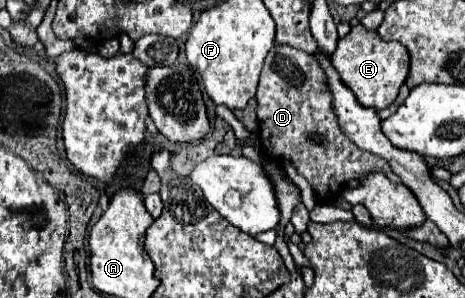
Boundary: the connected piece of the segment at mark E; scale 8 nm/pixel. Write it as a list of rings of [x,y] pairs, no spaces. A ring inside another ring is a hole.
[[[362,24],[354,26],[348,36],[338,40],[338,48],[330,60],[342,78],[342,84],[354,92],[356,100],[364,108],[374,110],[384,110],[396,100],[398,88],[404,84],[410,68],[408,50],[400,42],[386,42],[378,36],[378,32],[366,30]]]

